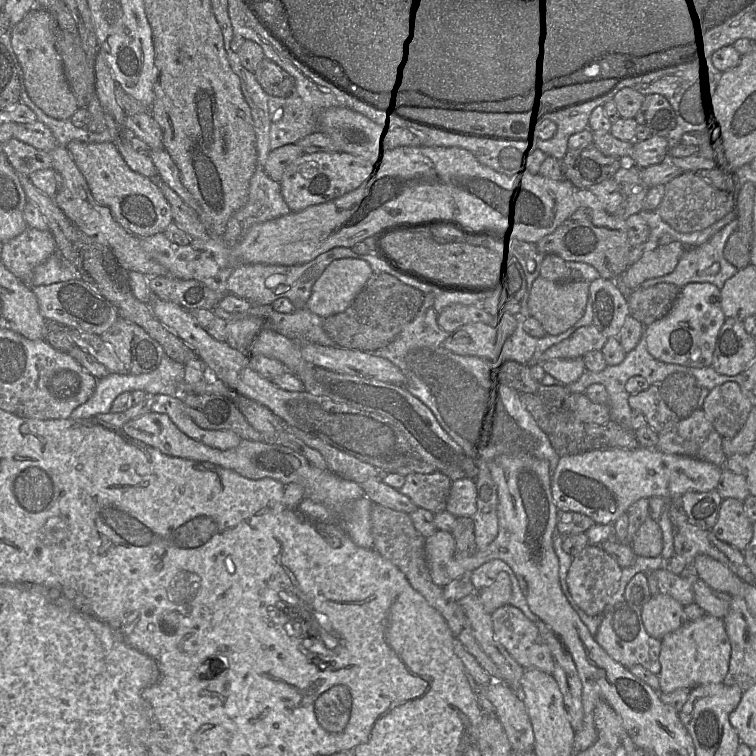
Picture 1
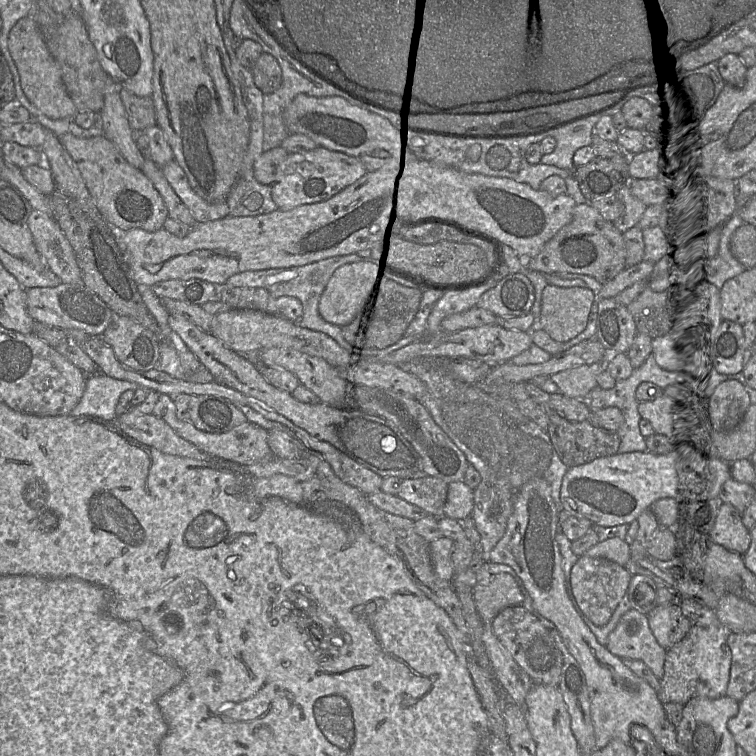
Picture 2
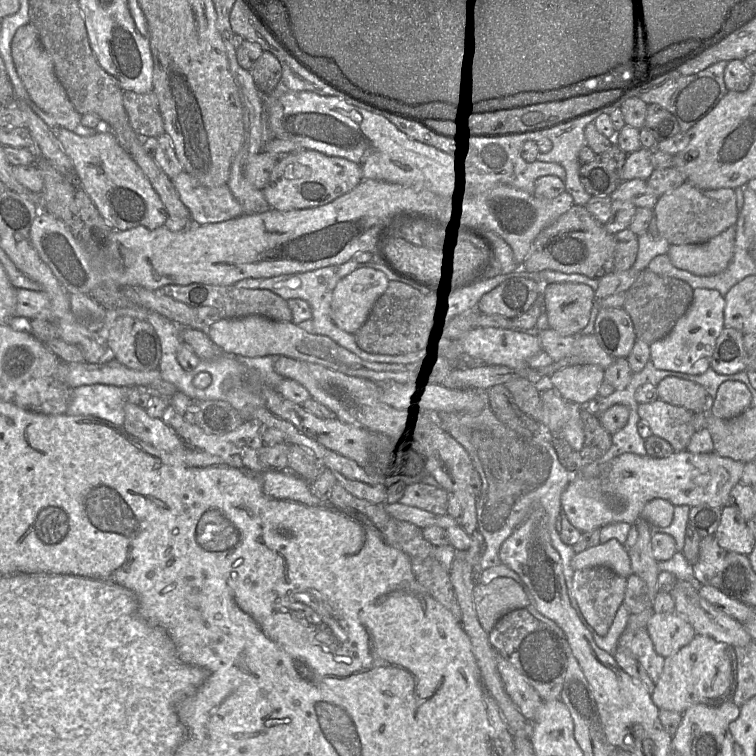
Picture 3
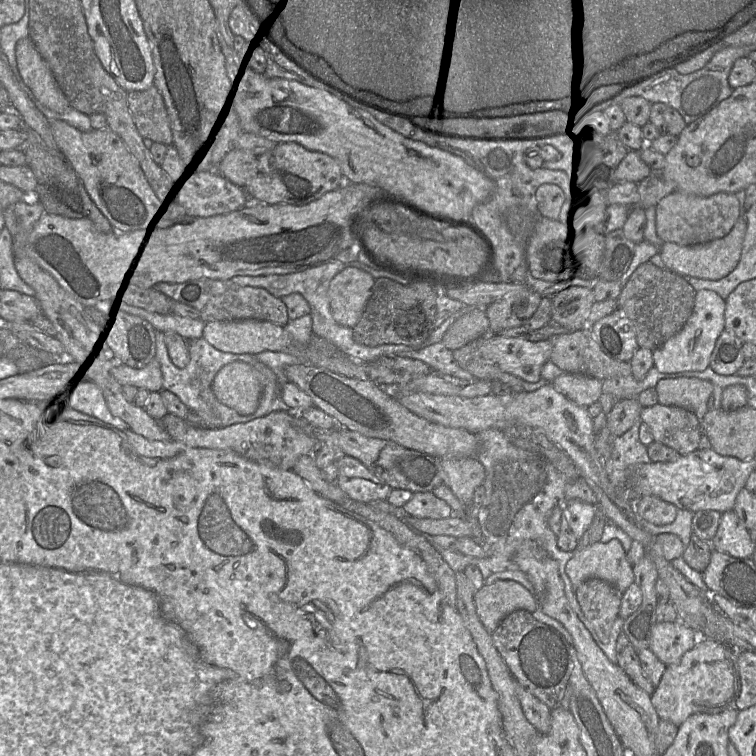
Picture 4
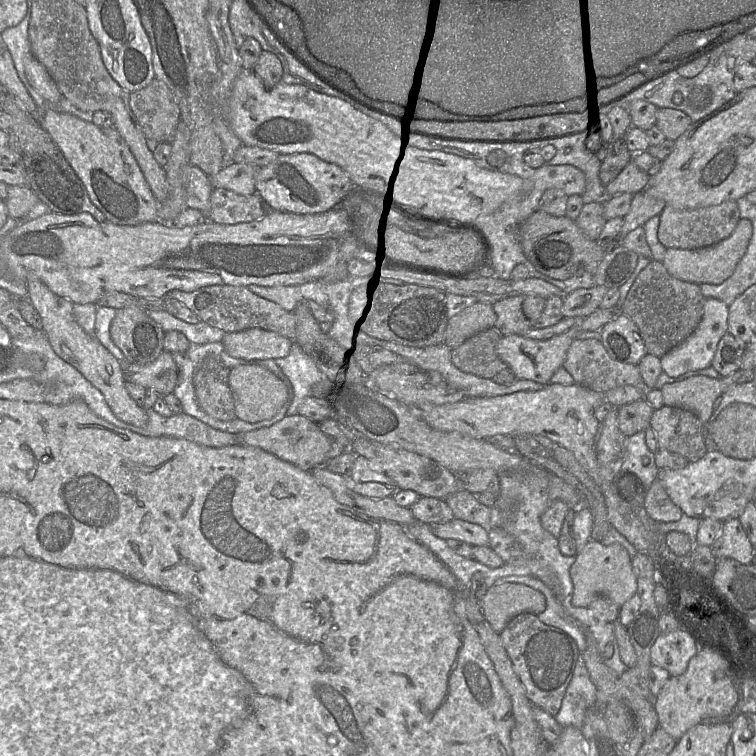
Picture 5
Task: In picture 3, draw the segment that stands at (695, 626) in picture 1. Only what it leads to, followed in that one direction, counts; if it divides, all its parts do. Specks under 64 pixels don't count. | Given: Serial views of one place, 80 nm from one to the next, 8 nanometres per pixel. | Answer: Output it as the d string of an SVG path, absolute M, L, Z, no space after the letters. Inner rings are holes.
M697 634L689 644L665 658L663 672L652 692L653 702L659 709L683 713L694 704L717 706L732 700L732 683L736 680L737 663L734 648L710 636Z

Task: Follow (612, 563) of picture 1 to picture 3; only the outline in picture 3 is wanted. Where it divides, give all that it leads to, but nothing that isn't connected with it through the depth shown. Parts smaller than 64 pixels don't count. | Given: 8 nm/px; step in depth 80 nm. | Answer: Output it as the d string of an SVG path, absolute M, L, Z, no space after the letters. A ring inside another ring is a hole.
M605 566L575 570L573 592L582 614L598 635L606 636L623 603L627 578Z

